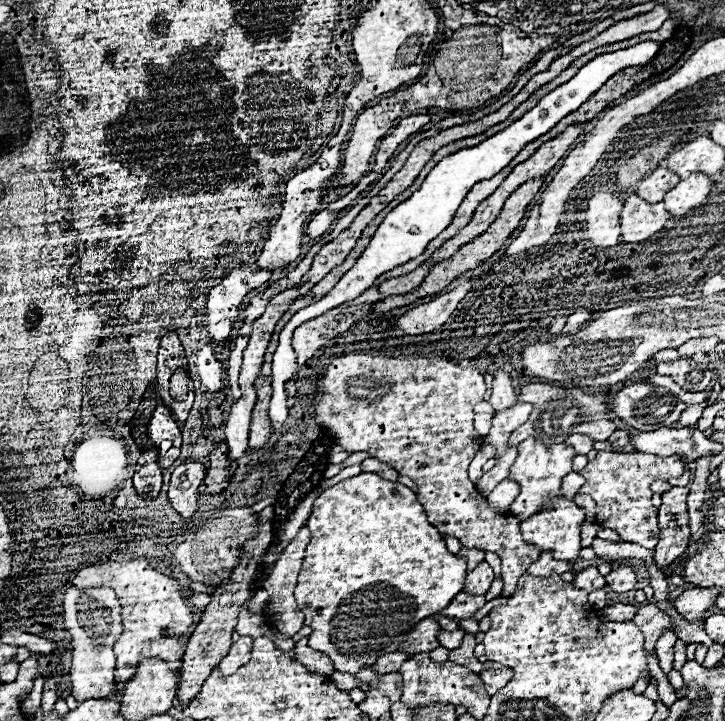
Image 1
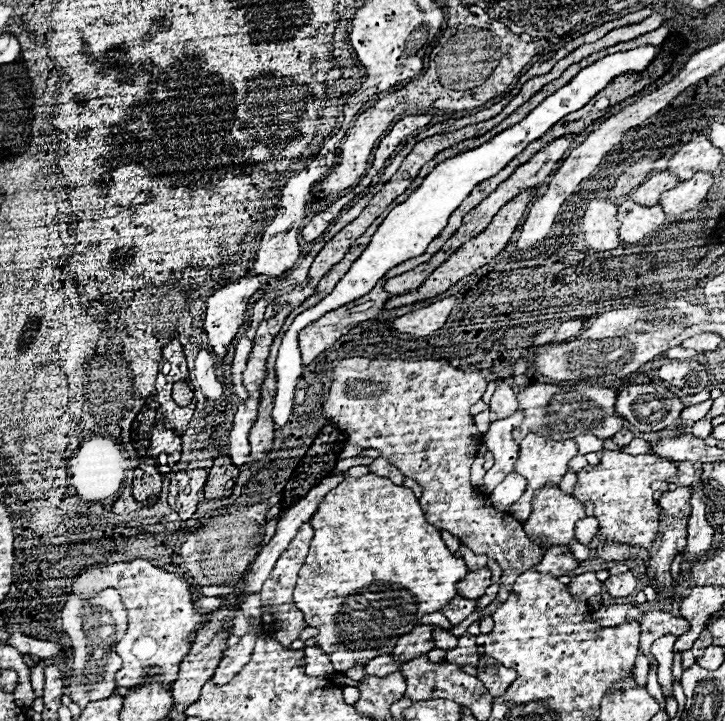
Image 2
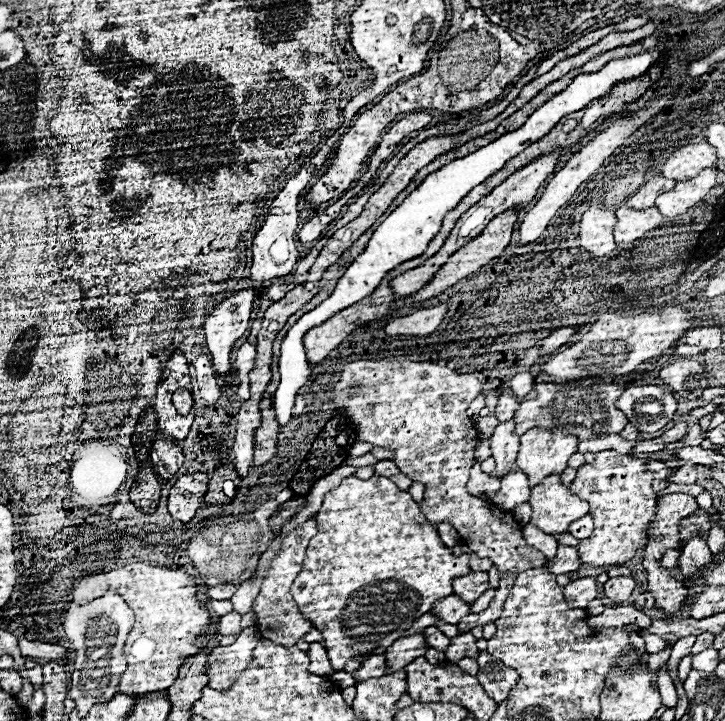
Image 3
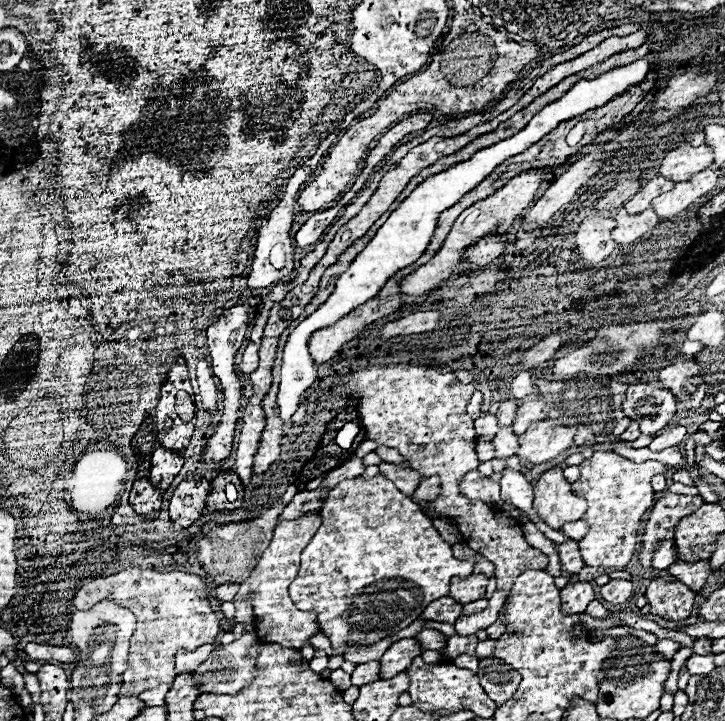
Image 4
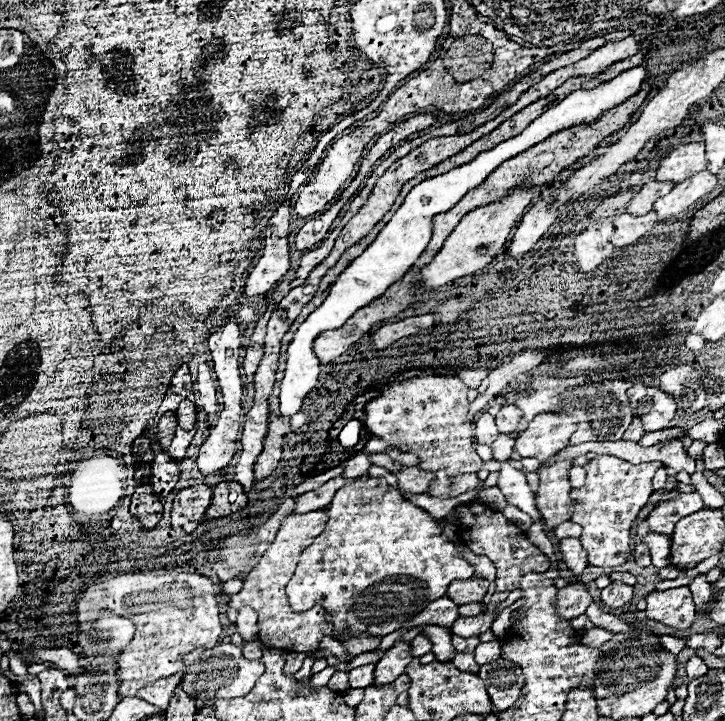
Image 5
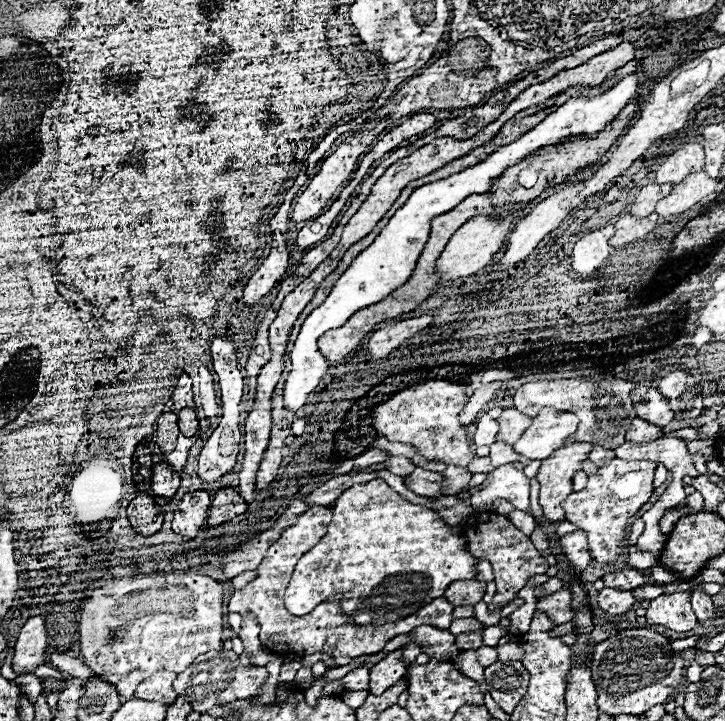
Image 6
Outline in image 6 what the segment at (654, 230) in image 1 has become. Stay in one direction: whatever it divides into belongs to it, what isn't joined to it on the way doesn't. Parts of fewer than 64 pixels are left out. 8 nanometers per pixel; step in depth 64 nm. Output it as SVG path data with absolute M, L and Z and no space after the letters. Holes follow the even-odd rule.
M652 212L646 218L634 218L632 214L620 214L612 222L610 244L614 244L614 248L622 248L622 244L634 244L634 240L642 240L646 232L654 232L654 224L658 224L656 212Z

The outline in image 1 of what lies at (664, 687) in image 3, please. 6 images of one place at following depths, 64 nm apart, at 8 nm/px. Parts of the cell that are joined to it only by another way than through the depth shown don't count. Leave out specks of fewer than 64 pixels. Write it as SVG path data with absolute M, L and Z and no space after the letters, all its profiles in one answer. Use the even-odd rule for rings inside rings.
M664 630L656 642L656 654L658 654L658 660L660 660L664 674L668 674L672 670L672 656L674 656L674 642L676 640L678 638L672 630Z

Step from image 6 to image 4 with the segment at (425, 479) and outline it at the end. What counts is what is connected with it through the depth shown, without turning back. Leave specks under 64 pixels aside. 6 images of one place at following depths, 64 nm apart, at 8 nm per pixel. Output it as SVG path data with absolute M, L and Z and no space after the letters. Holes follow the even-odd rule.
M382 462L378 468L380 468L382 476L392 480L400 488L400 492L406 492L406 494L412 494L416 490L416 486L422 482L422 478L418 478L418 474L410 472L408 468L402 468L398 464Z

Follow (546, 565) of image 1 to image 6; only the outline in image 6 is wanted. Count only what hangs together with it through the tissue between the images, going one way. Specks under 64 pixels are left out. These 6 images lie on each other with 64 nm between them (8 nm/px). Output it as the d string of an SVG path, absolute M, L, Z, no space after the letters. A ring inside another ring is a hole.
M582 530L566 534L560 538L562 552L566 556L566 562L580 574L590 564L590 554L586 548L586 536Z

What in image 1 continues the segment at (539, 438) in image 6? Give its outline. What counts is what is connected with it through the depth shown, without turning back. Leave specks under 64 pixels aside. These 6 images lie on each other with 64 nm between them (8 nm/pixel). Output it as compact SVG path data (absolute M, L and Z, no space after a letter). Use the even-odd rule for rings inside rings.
M528 438L524 442L520 442L518 446L518 458L510 468L508 478L518 482L520 486L520 494L518 498L512 502L510 506L510 514L516 516L518 520L526 520L546 508L550 508L550 504L554 504L556 498L560 498L560 486L562 486L562 478L572 472L572 458L574 458L574 448L566 446L566 444L550 444L544 446L540 442L536 442L534 438Z

